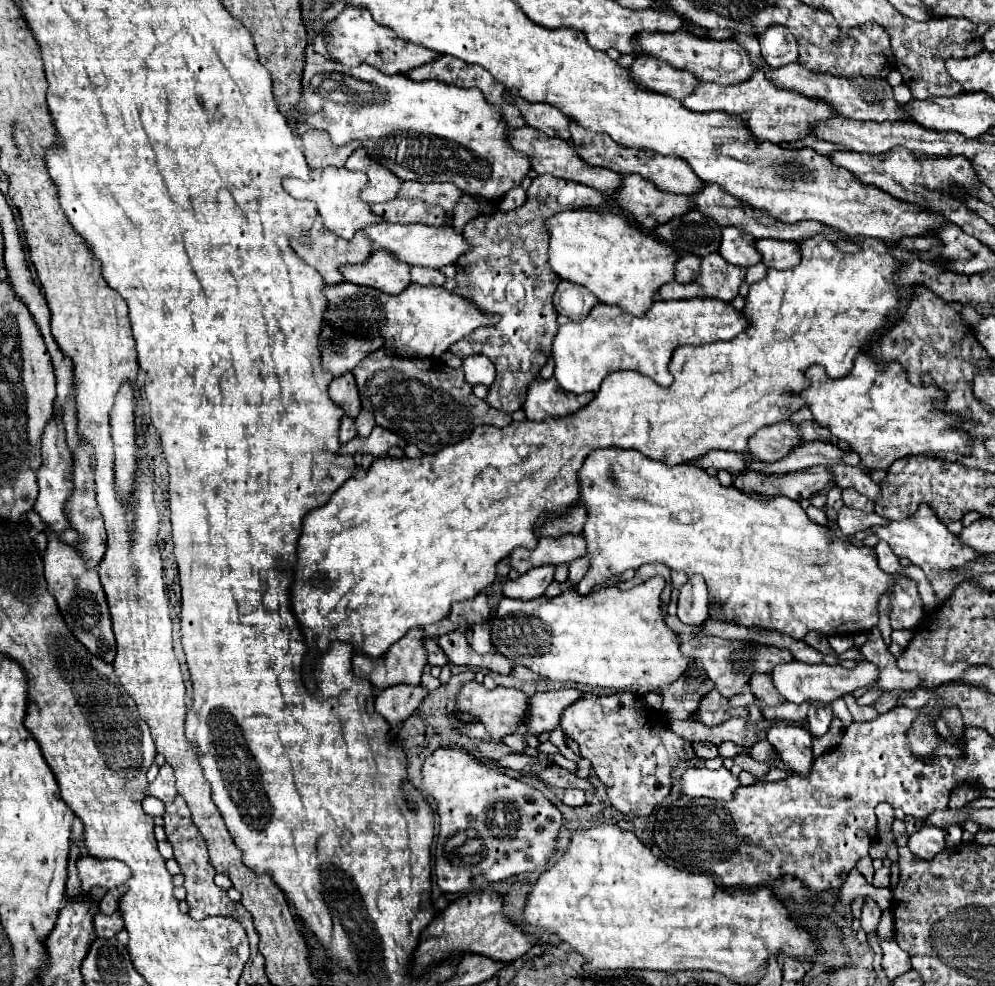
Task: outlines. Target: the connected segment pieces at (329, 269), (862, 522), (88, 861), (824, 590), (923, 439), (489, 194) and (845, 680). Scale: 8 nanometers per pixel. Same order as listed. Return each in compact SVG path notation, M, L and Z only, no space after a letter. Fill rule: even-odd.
M317 216L315 226L309 230L309 242L311 242L311 246L299 244L299 242L291 240L291 246L293 246L295 254L299 254L299 258L301 258L305 264L313 266L313 268L323 276L323 280L325 280L327 284L339 284L339 282L343 282L345 278L341 276L339 268L351 266L351 264L363 264L363 262L371 256L371 252L373 252L373 242L371 242L371 238L369 238L363 230L361 230L359 234L355 234L355 238L351 238L351 240L343 240L343 238L337 236L335 232L327 230L327 228L323 226L323 222L321 222L319 216Z
M843 506L843 510L839 510L839 516L837 516L837 524L841 528L843 534L855 534L859 530L867 530L867 528L873 528L873 526L883 526L887 524L889 520L887 518L881 518L879 514L865 514L861 510L855 510L855 508L847 508Z
M81 858L79 860L79 876L81 876L81 888L89 892L95 886L105 888L117 888L131 878L131 870L119 860L95 860L95 858Z
M607 448L607 450L597 450L593 452L581 472L579 472L579 482L581 482L581 502L587 506L589 510L589 518L585 522L585 530L583 530L583 538L587 542L587 556L591 558L591 568L587 572L587 576L579 582L579 594L589 594L593 588L597 588L603 580L607 578L613 578L613 576L619 576L623 574L627 568L633 568L637 570L639 566L647 564L647 562L661 562L665 564L667 568L671 570L683 570L687 576L691 574L701 574L705 578L705 582L709 584L709 594L711 598L717 598L721 600L721 608L719 610L709 610L711 618L715 620L725 620L725 622L735 622L735 624L741 624L741 626L761 626L761 628L767 628L767 630L777 630L777 632L783 632L795 640L803 640L807 636L807 632L815 630L815 632L821 632L825 636L829 634L857 634L857 632L869 632L871 628L877 626L877 620L879 620L879 600L883 594L889 594L891 596L891 612L889 612L889 618L891 618L891 626L893 630L905 630L905 628L913 628L919 624L919 618L921 618L921 608L923 608L923 602L919 598L919 592L917 592L917 584L915 580L903 576L903 574L887 574L879 568L877 564L877 554L873 548L869 546L853 546L851 542L847 540L841 540L841 538L835 538L827 526L821 526L813 520L809 520L809 516L805 514L805 510L785 498L785 496L777 496L773 500L757 500L753 496L747 496L743 490L735 488L735 486L721 486L721 482L713 476L709 476L703 468L695 466L695 464L679 464L679 466L667 466L663 462L655 462L655 460L649 460L647 456L643 454L637 454L635 450L615 450L615 448Z
M859 352L853 370L843 378L831 380L821 364L813 364L805 376L811 380L811 388L801 398L807 400L821 426L829 428L839 440L849 442L861 456L863 468L887 472L895 460L923 452L971 454L971 436L961 430L961 422L933 404L935 400L945 400L945 392L927 374L921 378L921 386L915 386L907 380L907 372L899 362L883 366L867 352Z
M309 54L303 72L303 104L305 124L311 128L321 128L329 132L335 146L343 146L351 140L359 140L369 156L387 166L399 180L419 180L419 182L451 182L465 194L479 196L487 202L503 198L511 188L519 186L521 180L531 170L531 162L525 154L517 152L509 144L509 126L501 110L489 104L481 90L477 88L455 88L435 80L415 82L407 76L383 76L379 70L363 64L357 68L347 68L339 62L327 62L321 54ZM353 84L353 104L339 104L331 100L331 92L349 90Z
M793 660L789 664L779 664L773 670L771 678L773 678L775 690L779 690L779 694L793 704L803 704L807 700L831 704L839 698L845 698L847 694L853 694L859 688L875 686L877 680L879 680L879 668L871 662L867 662L867 660L857 662L853 668L845 668L841 664L827 666L827 664L805 664L805 662Z

